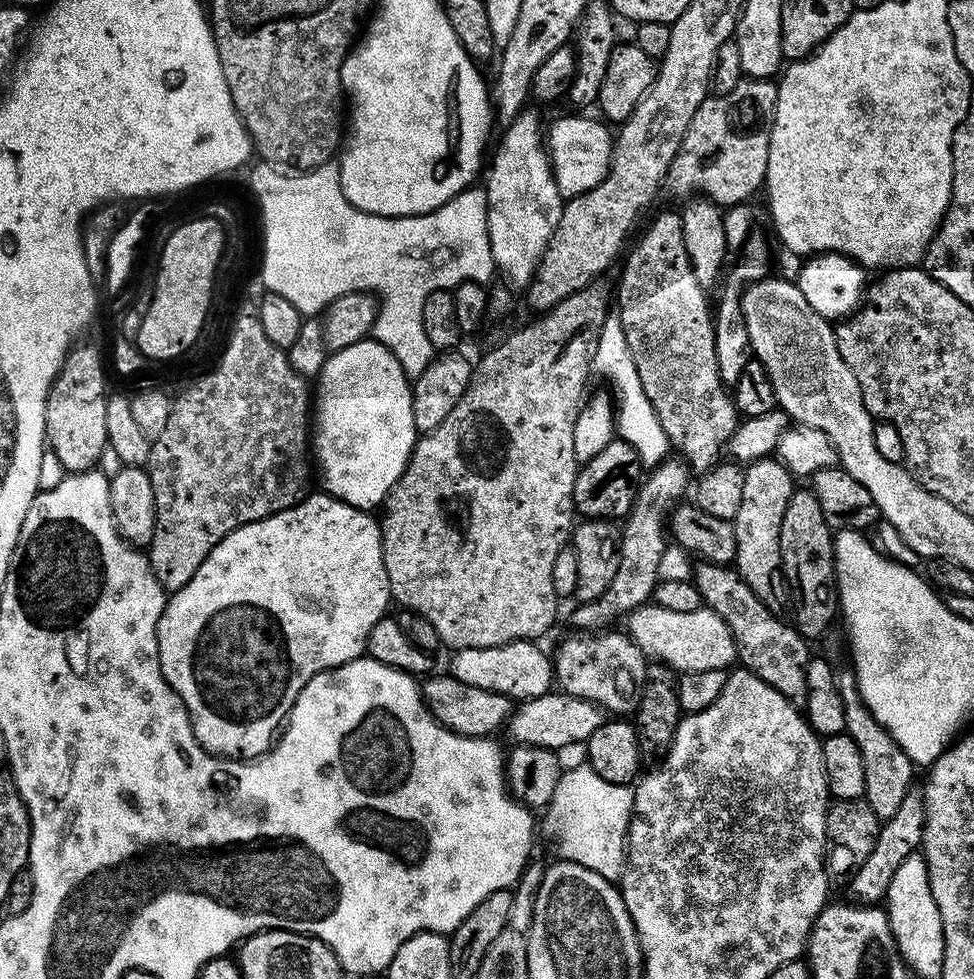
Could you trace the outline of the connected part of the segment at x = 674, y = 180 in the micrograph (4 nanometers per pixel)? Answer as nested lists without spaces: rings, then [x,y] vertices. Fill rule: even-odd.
[[[745,78],[734,90],[709,95],[698,106],[698,114],[690,118],[682,146],[663,182],[666,192],[683,198],[699,194],[721,206],[751,201],[751,196],[764,188],[777,87],[775,79]]]

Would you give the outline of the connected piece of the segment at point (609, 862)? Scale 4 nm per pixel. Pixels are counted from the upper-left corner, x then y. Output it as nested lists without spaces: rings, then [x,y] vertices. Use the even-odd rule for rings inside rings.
[[[587,762],[577,768],[561,771],[558,790],[548,803],[544,828],[556,839],[556,856],[562,860],[578,862],[594,874],[616,882],[624,872],[624,857],[628,847],[628,824],[633,818],[636,793],[627,784],[606,782],[598,778]]]

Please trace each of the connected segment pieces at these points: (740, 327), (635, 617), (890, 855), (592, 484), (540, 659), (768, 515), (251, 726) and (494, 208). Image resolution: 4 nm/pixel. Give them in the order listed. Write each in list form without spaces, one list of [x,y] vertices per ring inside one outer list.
[[[757,234],[749,235],[744,241],[744,247],[739,249],[740,261],[732,268],[728,276],[728,285],[720,296],[720,305],[714,308],[714,323],[716,326],[716,353],[718,354],[718,370],[724,383],[734,386],[746,366],[746,362],[752,356],[752,345],[748,343],[744,315],[740,309],[740,297],[742,289],[756,280],[763,280],[768,272],[768,244]]]
[[[649,602],[635,608],[626,617],[627,635],[644,651],[644,655],[679,674],[698,670],[727,669],[731,660],[737,659],[736,643],[722,618],[707,606],[682,614],[678,610],[666,610],[661,604]]]
[[[910,791],[906,794],[900,809],[881,823],[880,833],[874,842],[874,850],[870,850],[866,862],[862,862],[862,866],[858,866],[858,870],[853,874],[850,881],[853,901],[864,906],[876,906],[887,897],[890,881],[894,879],[898,866],[902,866],[902,862],[906,862],[906,858],[910,858],[910,854],[923,845],[925,826],[924,797],[919,791]]]
[[[621,438],[612,439],[602,446],[594,458],[579,465],[574,478],[574,506],[581,517],[590,520],[623,521],[630,514],[636,501],[636,489],[642,483],[642,465],[638,451],[630,442]]]
[[[515,640],[502,646],[489,648],[461,648],[453,651],[450,675],[466,686],[478,686],[482,690],[497,692],[516,702],[533,700],[550,691],[554,684],[554,664],[539,643]]]
[[[779,458],[753,460],[743,471],[742,502],[734,519],[734,534],[738,538],[734,567],[760,601],[771,612],[779,613],[780,607],[786,604],[786,581],[780,566],[780,535],[782,517],[786,515],[786,505],[794,491],[794,477]]]
[[[309,494],[300,503],[294,505],[293,508],[275,512],[273,516],[267,516],[258,522],[244,524],[240,528],[235,528],[230,534],[226,534],[226,538],[222,538],[222,542],[218,542],[218,546],[214,546],[214,550],[210,550],[210,554],[204,559],[202,566],[198,566],[194,578],[190,578],[190,582],[186,582],[186,586],[182,586],[177,592],[171,593],[167,597],[164,609],[162,610],[162,618],[158,618],[158,626],[156,627],[154,638],[158,642],[158,658],[160,659],[162,674],[166,678],[168,685],[174,690],[174,694],[178,694],[178,698],[182,698],[182,702],[186,706],[188,717],[192,723],[192,729],[195,731],[195,737],[203,743],[206,750],[214,750],[215,754],[236,756],[238,758],[262,754],[262,750],[266,750],[266,746],[270,746],[269,737],[273,736],[275,732],[281,731],[282,725],[287,719],[288,711],[304,696],[305,686],[313,683],[321,672],[338,668],[342,664],[350,663],[351,660],[361,659],[365,655],[368,646],[370,630],[374,630],[374,622],[378,622],[389,611],[388,604],[390,605],[390,601],[392,600],[392,591],[388,589],[388,575],[384,569],[384,551],[382,550],[382,542],[380,541],[380,526],[377,517],[371,511],[350,506],[346,501],[337,500],[334,496],[327,494],[319,495]]]
[[[521,110],[503,129],[504,137],[496,153],[493,156],[491,153],[486,168],[488,181],[482,184],[488,207],[486,226],[496,272],[504,275],[513,289],[520,290],[527,289],[532,280],[566,203],[552,176],[552,159],[548,157],[540,116],[528,111]]]

